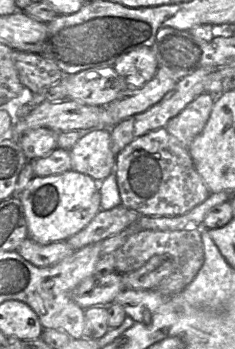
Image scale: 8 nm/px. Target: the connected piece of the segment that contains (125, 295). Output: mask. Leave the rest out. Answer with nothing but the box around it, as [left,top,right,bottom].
[113,289,171,323]

